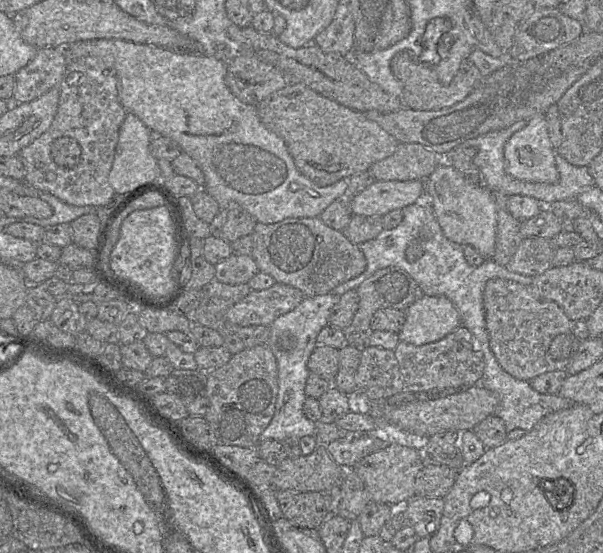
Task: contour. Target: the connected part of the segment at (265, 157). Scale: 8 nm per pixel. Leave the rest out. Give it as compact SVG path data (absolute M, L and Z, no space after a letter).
M93 39L78 41L66 46L64 50L67 54L68 60L92 56L102 59L107 65L110 65L114 69L118 80L119 99L125 110L135 114L150 129L153 135L164 135L175 140L180 145L182 151L187 153L196 161L204 173L204 189L215 198L220 206L220 210L227 210L231 206L239 206L249 212L256 222L273 224L286 218L319 217L323 210L325 210L333 201L347 198L348 179L341 179L328 186L320 187L298 170L284 141L275 133L266 128L261 122L257 112L257 105L246 104L240 101L230 91L225 82L228 61L220 54L204 55L181 50L169 50L157 46L138 44L119 39Z

